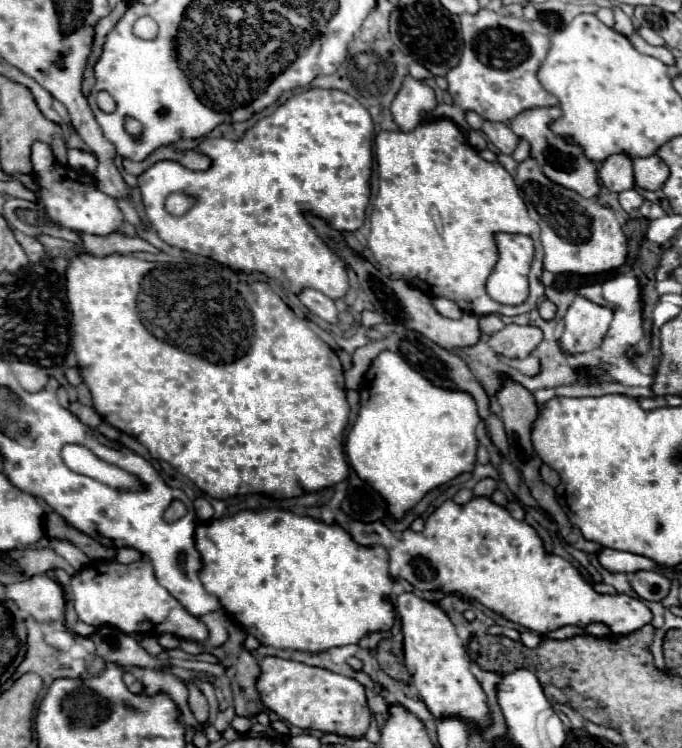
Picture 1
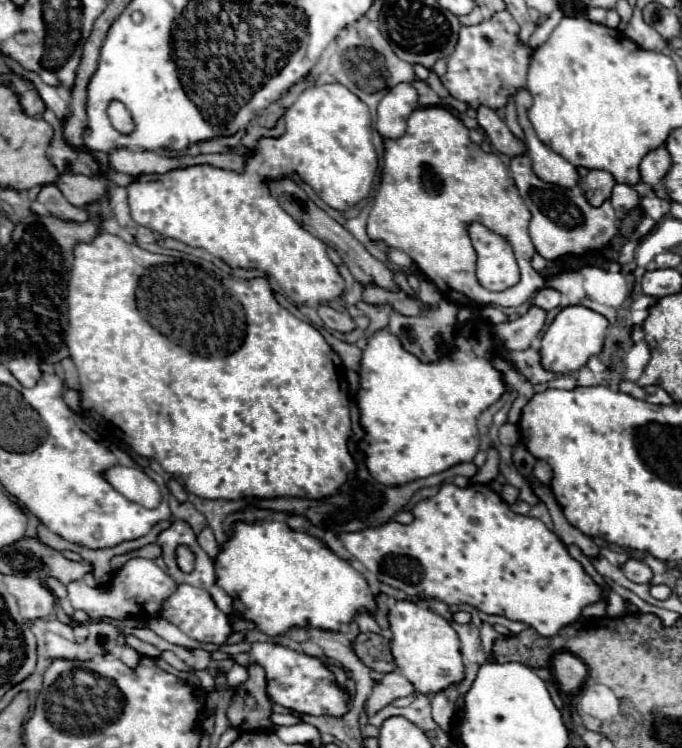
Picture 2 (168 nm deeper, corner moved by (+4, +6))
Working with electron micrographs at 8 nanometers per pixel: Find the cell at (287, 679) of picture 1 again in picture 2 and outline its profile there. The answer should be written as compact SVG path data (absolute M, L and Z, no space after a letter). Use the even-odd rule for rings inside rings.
M255 642L249 654L255 664L265 668L267 696L271 698L271 702L281 704L297 714L311 714L311 716L339 718L349 710L349 694L345 686L337 684L335 674L319 658L271 642Z

